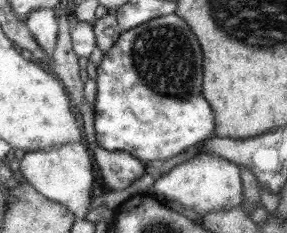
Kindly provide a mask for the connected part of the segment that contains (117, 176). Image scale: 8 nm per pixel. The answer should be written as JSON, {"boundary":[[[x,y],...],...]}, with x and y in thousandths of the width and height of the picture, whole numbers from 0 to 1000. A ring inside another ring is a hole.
{"boundary":[[[321,558],[303,571],[296,605],[334,657],[338,712],[352,721],[355,790],[376,815],[436,811],[509,747],[502,700],[449,652],[380,648],[345,627],[334,575]]]}

